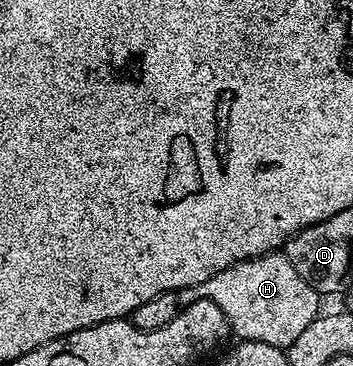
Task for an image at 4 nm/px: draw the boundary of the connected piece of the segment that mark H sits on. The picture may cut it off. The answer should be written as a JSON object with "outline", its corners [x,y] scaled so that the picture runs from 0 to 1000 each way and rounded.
{"outline":[[[796,686],[745,691],[714,702],[708,713],[671,713],[654,730],[643,730],[643,740],[620,740],[620,751],[598,751],[598,762],[586,762],[586,773],[564,773],[538,790],[510,792],[507,820],[516,836],[564,820],[609,828],[609,839],[620,839],[620,850],[632,850],[657,918],[666,915],[663,923],[722,937],[768,937],[768,948],[790,948],[805,956],[813,956],[819,943],[878,891],[915,844],[909,842],[912,814],[898,792],[878,784],[870,762],[850,757],[847,740],[836,740],[836,730],[824,730],[824,719]]]}

